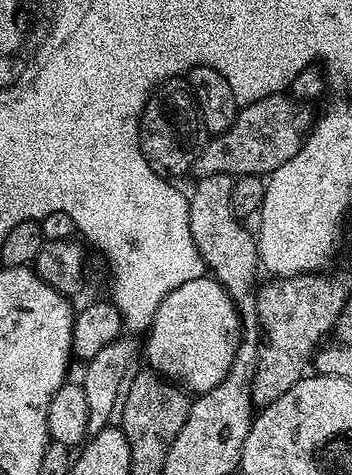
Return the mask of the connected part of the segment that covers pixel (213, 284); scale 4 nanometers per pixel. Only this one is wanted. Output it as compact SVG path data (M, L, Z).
M215 278L186 280L182 288L174 288L158 304L158 312L154 312L154 320L146 331L147 338L147 365L199 396L210 392L230 372L242 341L242 315L232 303L227 288Z

